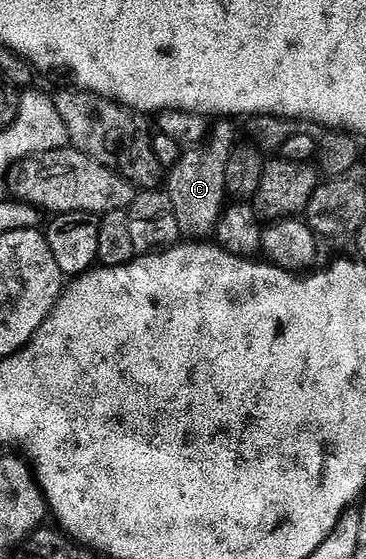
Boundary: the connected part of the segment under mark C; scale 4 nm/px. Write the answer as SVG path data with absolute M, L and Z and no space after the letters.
M233 120L215 122L208 145L187 150L175 167L169 168L164 191L169 195L181 234L190 241L206 241L218 230L218 221L228 203L224 169L236 146Z

